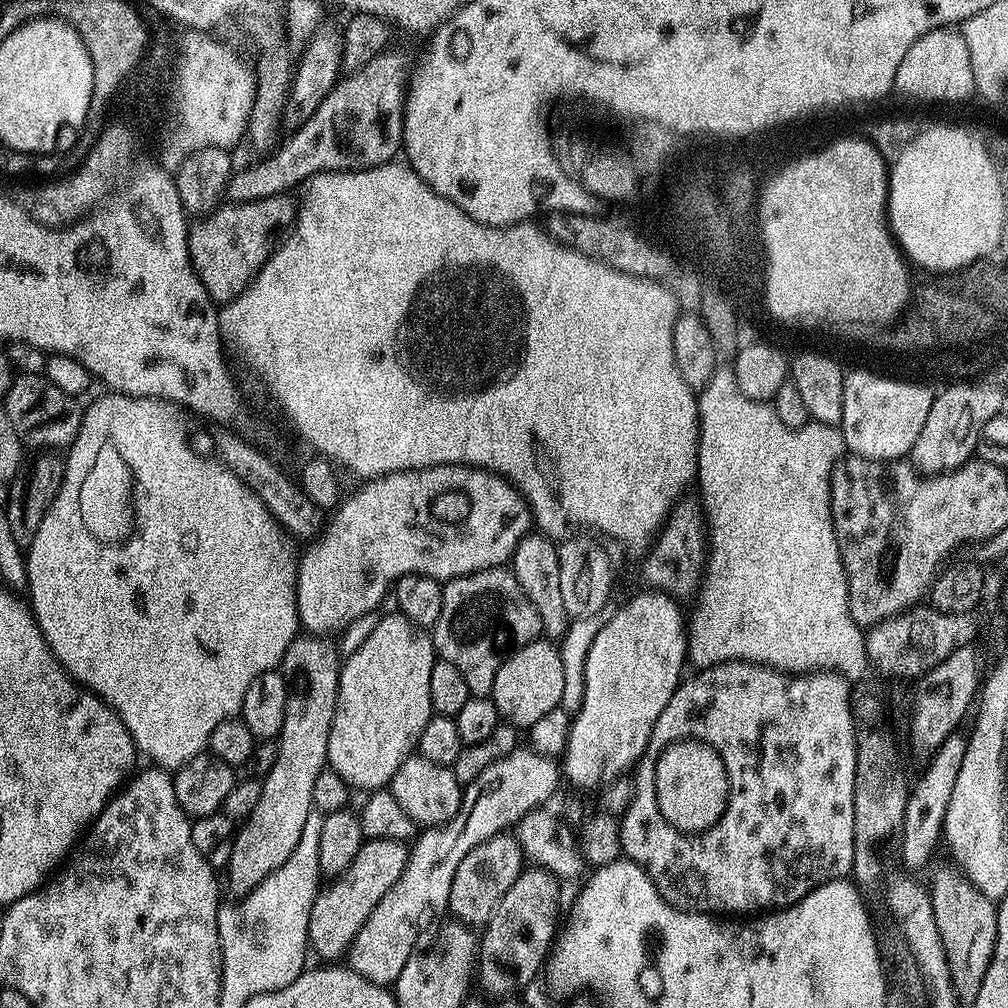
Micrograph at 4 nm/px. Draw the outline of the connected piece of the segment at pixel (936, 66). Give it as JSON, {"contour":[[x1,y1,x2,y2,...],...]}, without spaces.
{"contour":[[948,26,922,34,922,38,906,50,902,66,898,66,895,87,916,100,964,100,973,95,972,67,964,36]]}

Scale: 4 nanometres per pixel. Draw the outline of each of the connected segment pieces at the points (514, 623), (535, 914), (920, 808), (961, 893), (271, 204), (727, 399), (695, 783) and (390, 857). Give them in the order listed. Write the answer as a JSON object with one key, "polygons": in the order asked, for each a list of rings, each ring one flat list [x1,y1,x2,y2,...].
{"polygons":[[[507,567,483,568,480,572,471,572,465,576,455,576,444,584,442,594,442,615,430,629,432,645,441,660,452,663,466,681,469,693,473,696,491,697,494,678,506,653,522,644,541,639,542,629,538,610,526,598,522,586,518,586,516,576]],[[528,866,516,879,514,886,510,886,510,890,502,894,502,902,498,902,498,910,494,910,487,924,483,925,482,939,478,944,478,984,480,980,485,997,515,997,539,972,541,975,550,955,550,949,558,935,558,925,562,920,560,888,562,888,561,881,557,880,555,874,539,866]],[[963,731,951,732,938,746,931,756,927,757,924,773,911,785,908,801,906,802,906,814,902,826,902,846,900,856,908,868,924,868,928,859,939,849,944,835,944,819,946,809,950,806,950,797,954,790,954,781,958,773,962,771,962,758,966,755,968,737]],[[951,867,940,868,932,876,934,922,938,922,942,934,942,947,946,950,946,962,950,962,950,982,956,997,961,1005,971,1006,974,998,978,998,978,990,982,990,982,978,986,978,994,954,998,934,996,904,993,897,979,884,972,883,959,867]],[[291,195,275,196,245,204,221,203,188,229,188,253,208,296,217,305,231,305,255,280,265,262,272,257,282,234,296,223,297,201]],[[731,366,717,367,716,373,710,378,710,382,706,382,706,386,699,389,698,399,698,414,700,415,700,445,696,451,696,480,700,484,700,493,698,499,704,510,704,518,708,529,708,562,704,569,704,578,700,581,700,591,695,597,696,609,690,612,690,619,686,624,688,633,688,657,691,667,699,670,701,668,713,668,715,664,726,664,730,660,745,660,748,664,765,664,768,668,776,668,779,672,791,672,793,674,803,674,805,672,838,672,840,675,848,679,849,682,860,682,867,672,870,672,868,663,868,655,866,654,866,642,864,641,866,632,860,625,854,622,854,618,850,614,850,606,848,605,848,579,844,573,844,567,840,561,840,551,838,550,838,542,834,538,834,526,832,525,832,511,830,510,830,478,834,466,838,463,841,456,845,455,846,449,844,446,844,434,839,427,831,424,817,424,809,422,801,428,791,428,782,422,782,418,778,418,775,407,771,403,755,400,754,398,746,398,746,394,742,394,742,389,738,386,738,378,734,374]],[[675,740,662,750,654,770,654,790,662,818,679,832,695,834,714,828,730,807,730,785,724,758,703,740]],[[365,839,364,845,358,850,354,862,342,875,335,877,329,886,321,887,320,893,314,898,314,906,310,910,310,926,308,942,313,953,321,956,321,961,336,962,347,953,348,947,354,942,358,930,374,914,374,906,382,902,386,890,398,882,402,870,408,861,409,849,399,840]]]}

